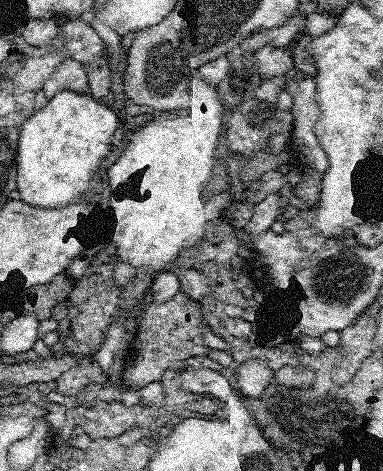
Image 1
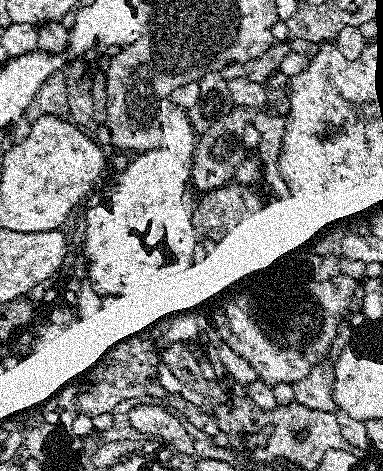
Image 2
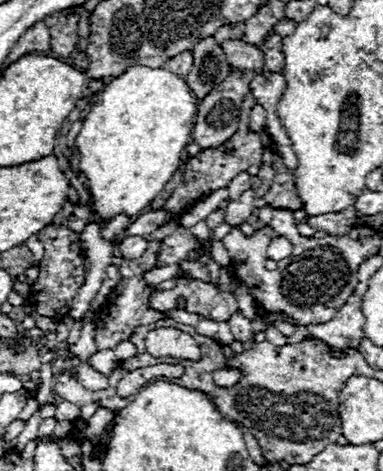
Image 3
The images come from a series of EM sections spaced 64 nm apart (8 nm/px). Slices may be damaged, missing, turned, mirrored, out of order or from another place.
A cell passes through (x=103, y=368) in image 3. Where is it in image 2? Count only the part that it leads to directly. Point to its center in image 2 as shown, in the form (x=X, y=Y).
(x=82, y=426)

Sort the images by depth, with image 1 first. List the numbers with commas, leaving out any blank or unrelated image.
1, 2, 3

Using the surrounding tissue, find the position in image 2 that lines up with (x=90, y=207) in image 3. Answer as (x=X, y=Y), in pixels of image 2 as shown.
(x=91, y=274)

